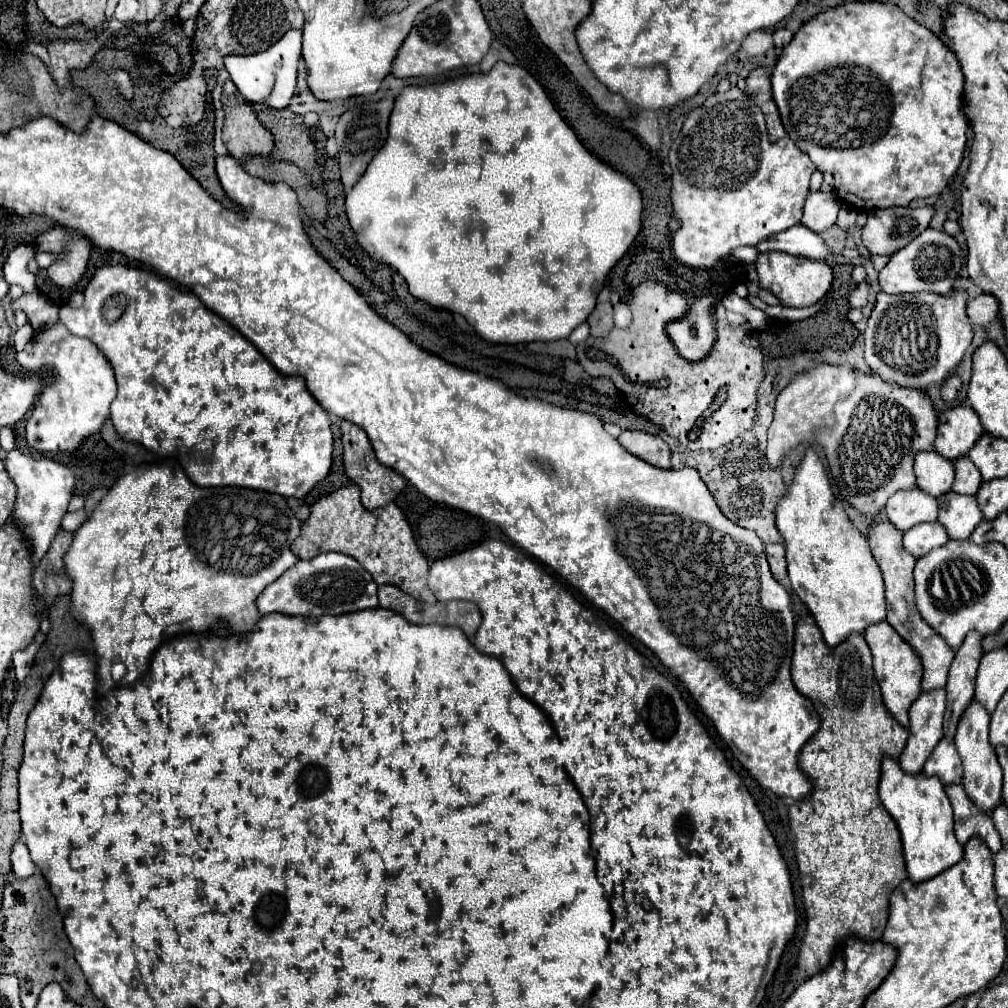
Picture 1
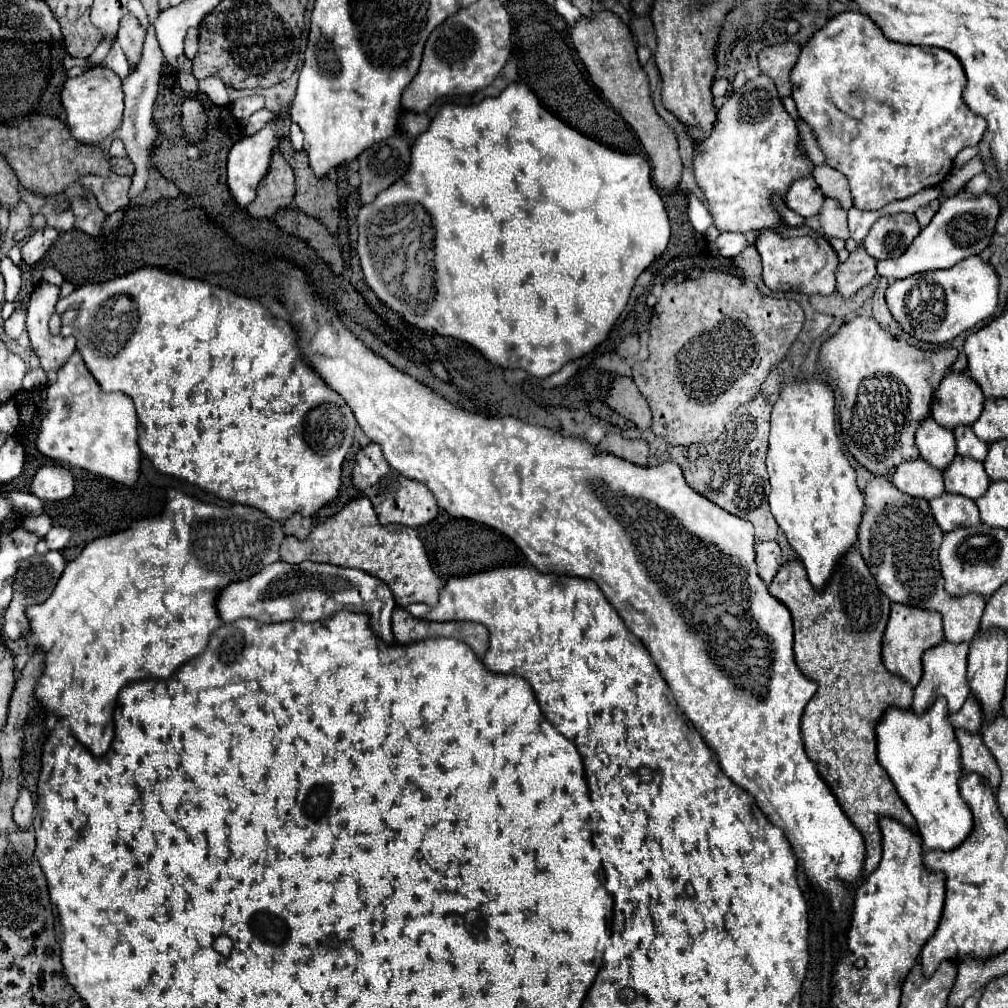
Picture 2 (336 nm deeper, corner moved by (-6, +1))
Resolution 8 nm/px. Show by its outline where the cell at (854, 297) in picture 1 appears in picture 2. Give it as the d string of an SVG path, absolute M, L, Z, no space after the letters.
M858 246L858 250L852 252L850 258L838 266L836 290L840 292L840 296L852 298L858 290L868 286L876 276L876 264L878 262L862 246Z

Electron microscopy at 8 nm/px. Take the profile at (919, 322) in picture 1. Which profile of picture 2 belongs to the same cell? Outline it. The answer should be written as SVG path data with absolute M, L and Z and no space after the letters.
M970 256L954 264L954 268L922 272L892 282L886 290L886 304L900 328L912 338L930 344L946 344L978 322L994 316L998 304L998 276L980 256Z

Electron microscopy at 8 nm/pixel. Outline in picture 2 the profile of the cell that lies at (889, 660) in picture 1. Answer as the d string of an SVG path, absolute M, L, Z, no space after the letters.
M892 604L890 620L882 640L882 662L894 676L910 682L914 688L922 678L922 654L944 640L942 616L938 612L926 612L904 604Z

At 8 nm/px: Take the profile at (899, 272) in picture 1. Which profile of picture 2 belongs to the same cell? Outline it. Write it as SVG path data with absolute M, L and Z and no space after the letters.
M962 192L952 198L946 198L940 204L940 210L932 218L932 222L918 234L918 238L910 244L910 248L900 258L878 262L878 274L890 280L902 280L920 272L952 268L956 262L964 260L966 256L980 254L990 246L998 214L1000 208L996 200L990 198L988 194L970 196L968 192Z

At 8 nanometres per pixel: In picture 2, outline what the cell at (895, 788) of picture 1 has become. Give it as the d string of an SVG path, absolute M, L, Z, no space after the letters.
M946 700L934 702L930 710L916 716L912 710L888 708L882 724L876 726L878 762L892 778L900 798L916 818L922 836L922 850L954 850L974 828L972 814L960 796L960 756L954 730L948 724Z

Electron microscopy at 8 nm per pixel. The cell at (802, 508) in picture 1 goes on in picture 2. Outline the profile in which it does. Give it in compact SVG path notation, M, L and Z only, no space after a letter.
M806 380L782 388L772 410L772 430L770 430L766 466L772 484L770 490L772 516L786 534L798 558L802 560L810 584L816 590L824 590L824 584L834 574L834 568L838 566L840 558L846 556L846 552L858 542L858 528L864 508L864 496L856 486L856 472L846 460L836 434L834 392L824 382Z

